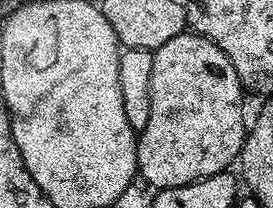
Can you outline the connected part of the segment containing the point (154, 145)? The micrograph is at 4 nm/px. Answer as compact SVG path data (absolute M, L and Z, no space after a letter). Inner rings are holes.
M186 30L171 38L171 42L163 42L163 46L155 49L151 66L151 115L147 118L147 126L143 126L143 130L137 137L137 170L147 180L150 189L187 186L191 182L211 178L234 167L235 161L241 155L241 147L247 131L247 116L245 120L245 112L241 109L241 96L243 97L243 89L239 82L239 74L235 74L235 66L231 66L227 54L223 54L223 50L219 50L219 46L215 46L215 42L211 42L206 36L198 36Z

